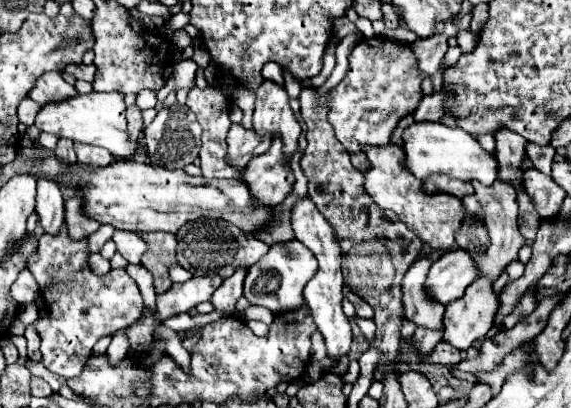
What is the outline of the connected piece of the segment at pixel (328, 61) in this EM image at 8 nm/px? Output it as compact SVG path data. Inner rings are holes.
M334 37L332 41L330 39L325 49L325 54L323 58L323 67L321 73L317 77L311 79L310 81L310 84L312 84L313 86L320 87L321 85L323 85L323 83L332 73L336 63L336 56L335 56L336 46L337 46L337 38Z

